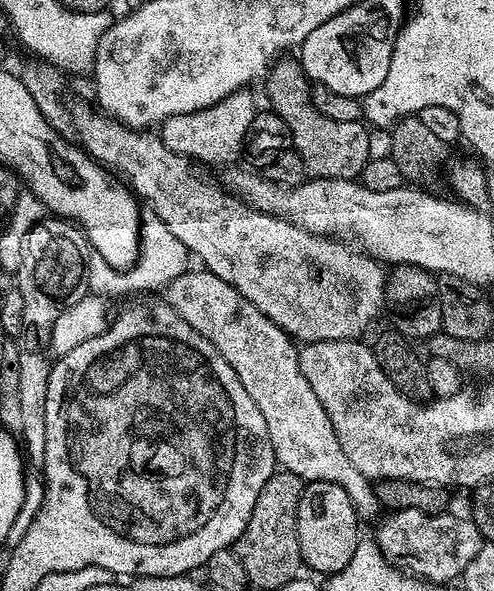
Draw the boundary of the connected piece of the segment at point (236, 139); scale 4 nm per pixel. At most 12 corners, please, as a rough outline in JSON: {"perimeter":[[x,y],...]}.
{"perimeter":[[250,90],[163,120],[175,157],[230,166],[247,147]]}

